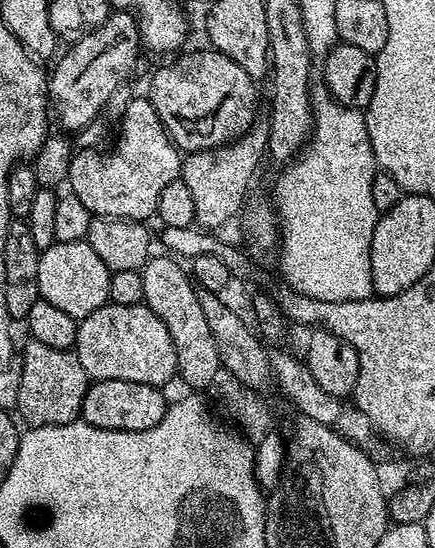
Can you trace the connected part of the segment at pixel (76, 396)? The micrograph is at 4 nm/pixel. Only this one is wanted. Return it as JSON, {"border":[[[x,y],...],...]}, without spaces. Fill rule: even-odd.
{"border":[[[29,339],[24,353],[19,353],[21,385],[18,386],[18,412],[29,421],[29,425],[58,426],[68,424],[80,416],[80,407],[88,393],[90,378],[82,370],[75,351],[54,350],[54,346],[42,346],[42,342]]]}

